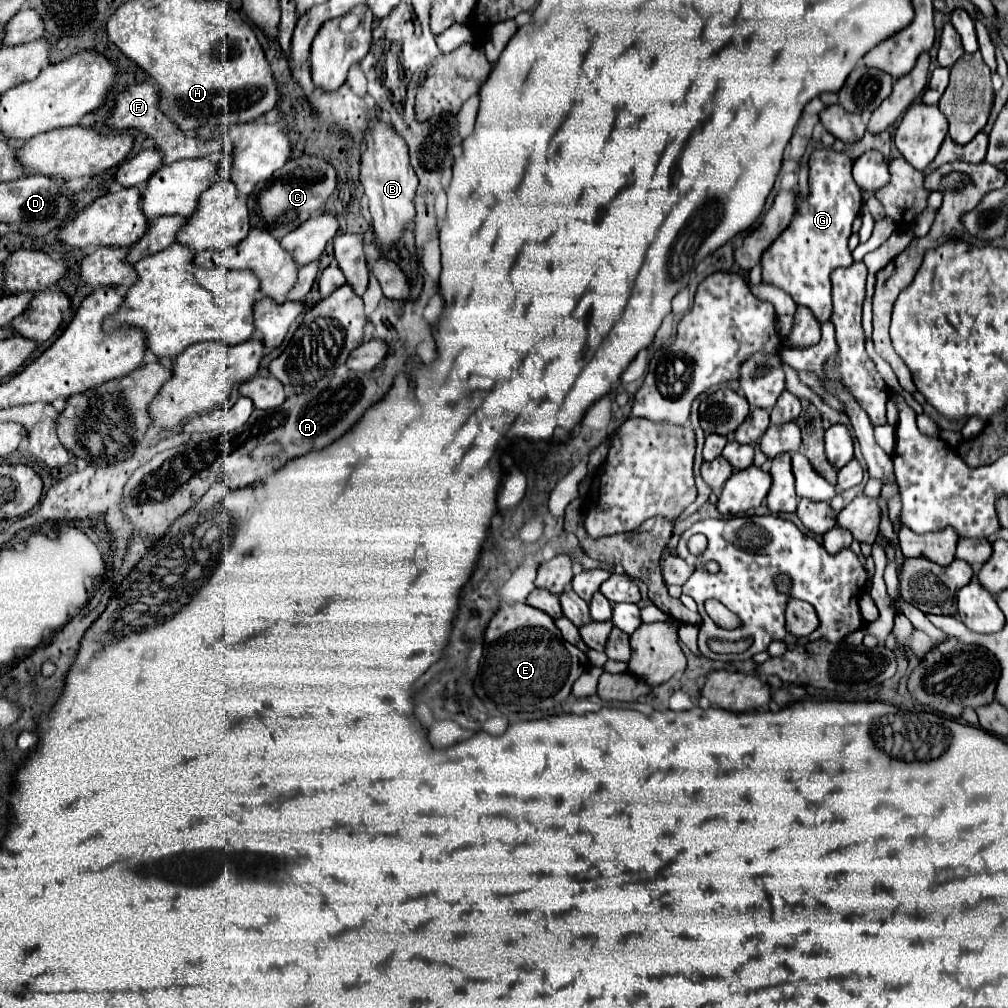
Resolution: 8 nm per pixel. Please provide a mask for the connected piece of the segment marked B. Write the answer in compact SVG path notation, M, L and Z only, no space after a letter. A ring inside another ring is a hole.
M375 115L369 117L365 123L363 143L365 151L361 151L359 161L359 181L369 199L369 211L377 233L377 245L387 249L403 235L405 225L415 217L413 195L417 189L417 175L409 165L409 149L403 137L397 135L397 131L391 127L391 123L381 121Z

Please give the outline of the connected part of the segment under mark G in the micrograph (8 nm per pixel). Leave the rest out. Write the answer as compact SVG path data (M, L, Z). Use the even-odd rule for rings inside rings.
M817 149L811 153L809 195L799 203L799 185L793 187L797 203L795 217L761 259L761 281L789 293L797 305L811 309L819 323L825 323L831 317L831 271L853 263L847 239L851 235L851 225L861 211L863 199L851 177L851 165L853 161L847 153L833 149Z

